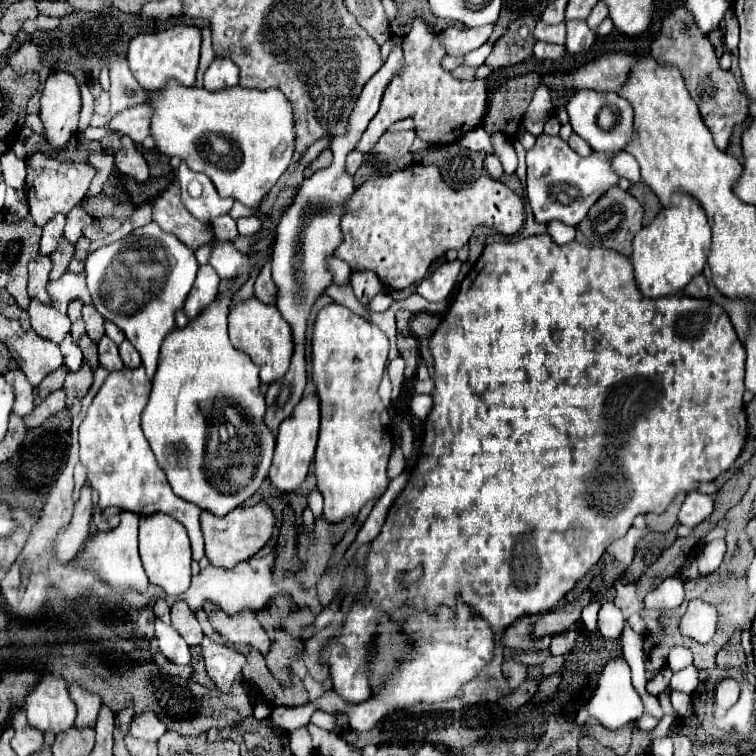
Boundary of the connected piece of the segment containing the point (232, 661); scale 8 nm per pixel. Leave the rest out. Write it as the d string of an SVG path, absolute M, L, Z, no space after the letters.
M209 637L201 641L201 653L207 665L207 673L211 681L217 685L219 691L227 693L233 685L233 681L241 675L241 669L245 667L245 657L237 653L235 649L229 649L227 645L215 643Z

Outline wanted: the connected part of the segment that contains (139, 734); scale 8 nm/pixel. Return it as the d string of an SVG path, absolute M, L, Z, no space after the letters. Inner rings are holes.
M145 711L141 715L135 715L131 723L131 735L143 741L159 741L165 733L165 725L155 717L153 711Z

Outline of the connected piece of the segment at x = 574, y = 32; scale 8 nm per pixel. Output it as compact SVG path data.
M569 21L567 23L567 53L575 55L581 51L587 51L595 41L595 33L587 27L585 21Z

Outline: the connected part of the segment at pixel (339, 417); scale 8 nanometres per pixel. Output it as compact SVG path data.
M331 303L325 305L315 317L311 347L311 379L321 403L321 429L315 451L315 479L317 489L325 499L323 517L329 523L341 523L343 519L357 515L365 503L379 501L389 487L387 463L393 451L391 417L377 393L383 371L387 367L389 339L369 319L349 311L339 303Z

